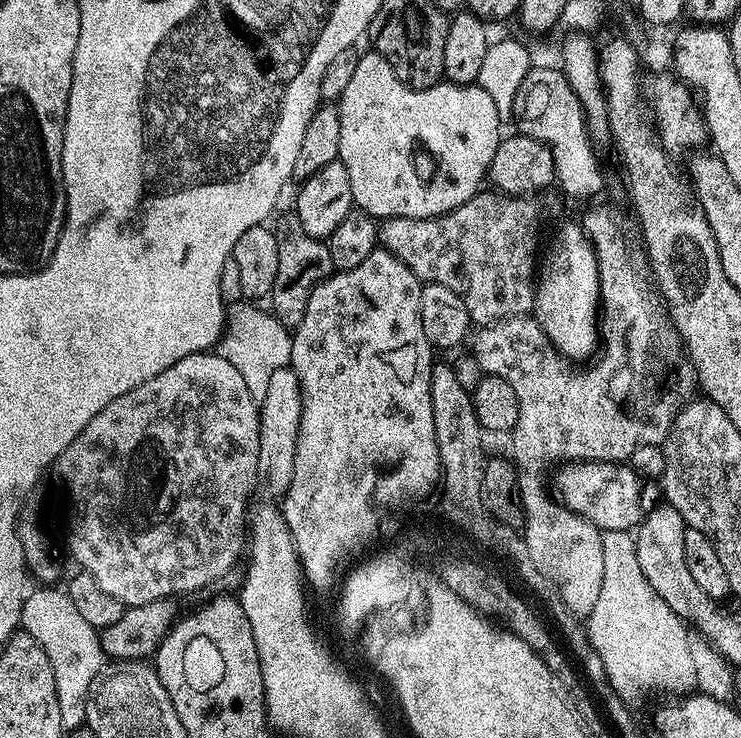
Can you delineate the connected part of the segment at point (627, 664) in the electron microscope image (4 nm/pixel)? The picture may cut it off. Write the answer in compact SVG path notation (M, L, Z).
M610 530L602 535L602 594L592 619L592 638L620 692L635 698L640 688L688 694L696 688L689 629L657 592L638 564L631 531Z

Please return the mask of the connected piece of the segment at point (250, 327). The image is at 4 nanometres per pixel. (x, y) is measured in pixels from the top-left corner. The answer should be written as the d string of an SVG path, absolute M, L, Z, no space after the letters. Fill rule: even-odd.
M238 302L229 309L231 312L226 316L226 329L217 343L216 352L238 370L251 396L262 400L275 370L291 363L292 338L289 329L281 325L271 313L258 308L246 302Z

